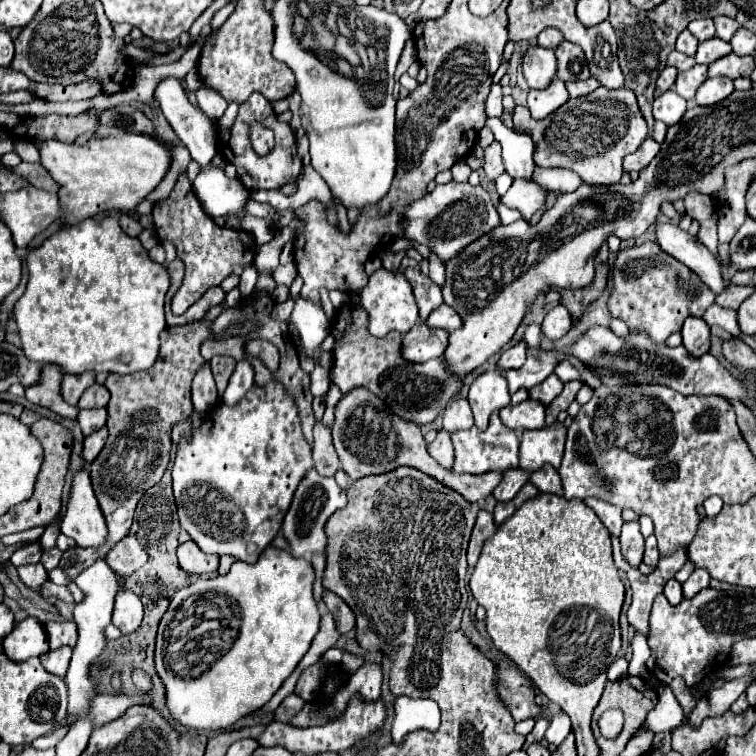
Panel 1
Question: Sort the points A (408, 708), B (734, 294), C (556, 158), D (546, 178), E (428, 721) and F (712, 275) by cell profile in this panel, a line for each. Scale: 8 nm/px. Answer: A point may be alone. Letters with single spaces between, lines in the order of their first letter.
A E
B
C
D
F

